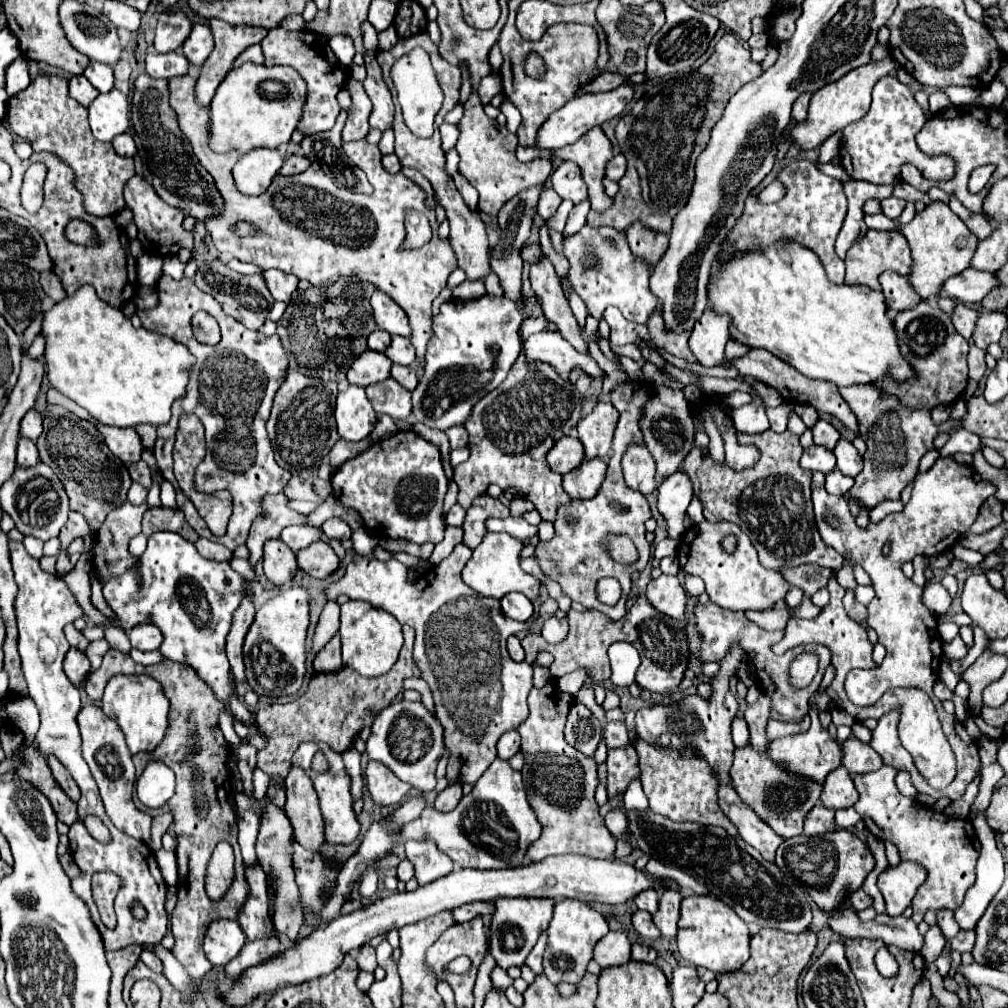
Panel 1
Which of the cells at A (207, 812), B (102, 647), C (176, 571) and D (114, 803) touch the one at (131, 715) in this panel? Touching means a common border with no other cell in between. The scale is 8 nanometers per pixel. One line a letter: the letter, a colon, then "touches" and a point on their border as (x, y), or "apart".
A: touches (163, 692)
B: apart
C: apart
D: touches (119, 728)

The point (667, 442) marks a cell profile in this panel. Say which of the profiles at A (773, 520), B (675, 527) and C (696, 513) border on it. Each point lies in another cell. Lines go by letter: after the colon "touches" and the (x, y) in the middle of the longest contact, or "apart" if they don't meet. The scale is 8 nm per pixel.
A: touches (685, 457)
B: touches (669, 475)
C: apart

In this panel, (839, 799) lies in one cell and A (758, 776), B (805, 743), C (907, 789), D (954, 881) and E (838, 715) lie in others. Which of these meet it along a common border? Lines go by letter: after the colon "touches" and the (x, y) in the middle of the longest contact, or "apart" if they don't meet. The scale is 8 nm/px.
A: touches (820, 792)
B: touches (829, 772)
C: apart
D: touches (856, 791)
E: apart

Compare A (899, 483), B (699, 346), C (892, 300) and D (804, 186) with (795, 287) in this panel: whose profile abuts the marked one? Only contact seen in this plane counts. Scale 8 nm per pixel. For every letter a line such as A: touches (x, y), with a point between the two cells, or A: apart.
A: touches (859, 384)
B: touches (723, 313)
C: touches (884, 299)
D: touches (787, 243)

